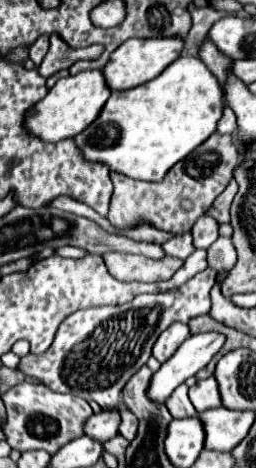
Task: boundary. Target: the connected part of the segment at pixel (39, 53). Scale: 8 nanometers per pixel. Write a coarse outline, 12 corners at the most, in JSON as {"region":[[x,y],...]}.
{"region":[[39,36],[29,58],[39,66],[49,50],[49,36]]}

